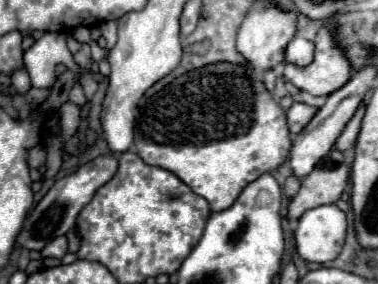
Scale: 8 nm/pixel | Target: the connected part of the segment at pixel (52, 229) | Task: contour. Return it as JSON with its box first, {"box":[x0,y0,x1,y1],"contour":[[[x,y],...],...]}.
{"box":[17,154,117,250],"contour":[[[105,154],[105,156],[97,156],[95,160],[79,166],[77,172],[57,180],[51,186],[51,190],[43,196],[43,200],[37,204],[37,208],[27,216],[23,230],[17,236],[17,242],[29,250],[41,250],[53,238],[67,234],[75,226],[75,218],[77,218],[79,210],[83,206],[87,206],[87,202],[91,202],[95,190],[99,190],[99,186],[107,184],[115,172],[117,172],[117,158],[113,154]]]}

